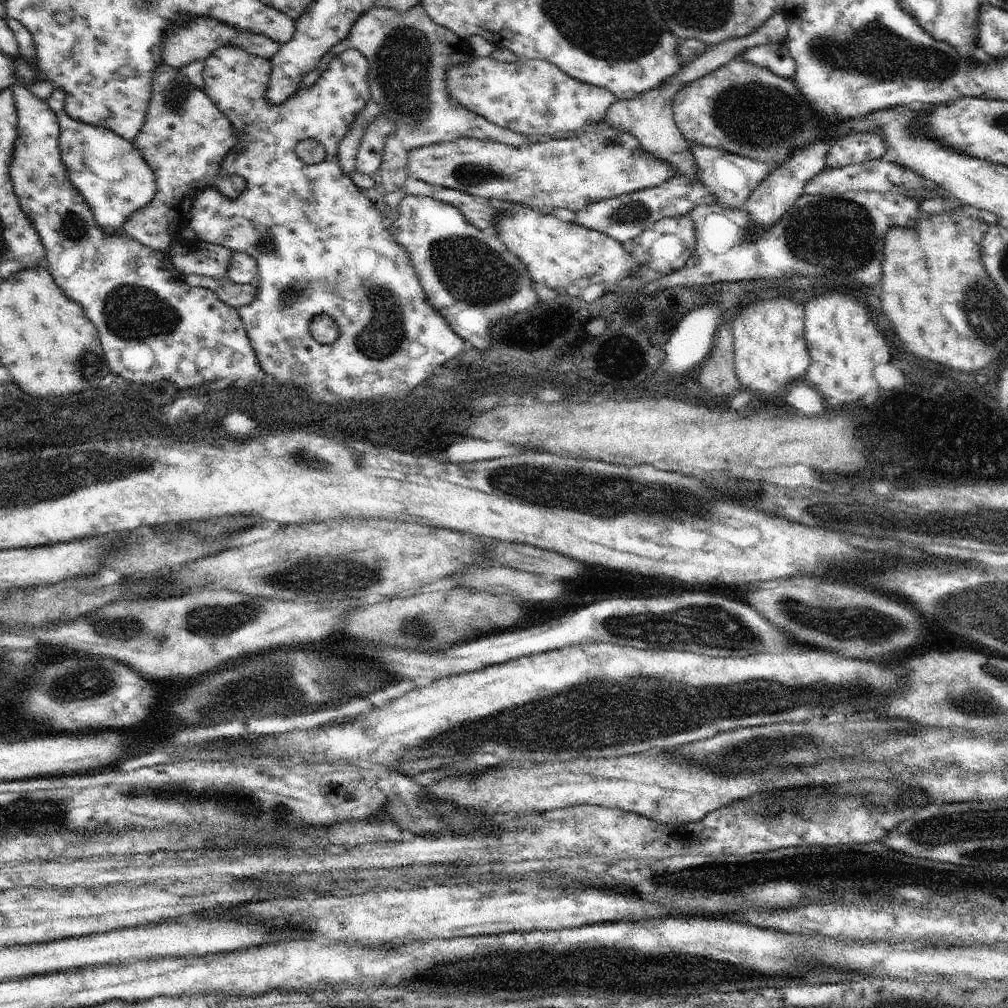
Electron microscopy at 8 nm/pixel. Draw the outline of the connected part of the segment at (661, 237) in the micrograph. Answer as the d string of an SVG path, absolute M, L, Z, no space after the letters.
M686 216L676 218L668 217L660 219L655 225L647 228L640 236L637 236L632 243L632 256L642 266L660 272L660 274L672 274L680 270L688 259L695 253L697 238L694 223Z

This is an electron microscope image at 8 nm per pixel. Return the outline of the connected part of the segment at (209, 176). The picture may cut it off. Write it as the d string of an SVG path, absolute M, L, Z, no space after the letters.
M164 63L157 67L153 74L153 85L149 109L144 119L142 130L136 135L132 144L139 150L150 170L155 174L157 191L155 197L142 209L136 210L123 224L123 232L134 240L149 246L152 250L165 252L177 240L179 222L186 223L190 218L188 211L192 202L204 188L213 182L230 150L237 146L237 132L232 123L222 114L210 97L198 90L195 95L184 103L175 105L175 100L169 97L168 88L176 87L181 82L179 68Z

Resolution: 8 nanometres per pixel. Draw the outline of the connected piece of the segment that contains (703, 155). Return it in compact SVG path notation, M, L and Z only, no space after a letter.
M687 141L687 145L693 154L697 168L703 171L703 183L716 198L715 204L724 205L730 209L740 209L763 178L777 167L775 163L749 159L722 149L697 145L692 141Z

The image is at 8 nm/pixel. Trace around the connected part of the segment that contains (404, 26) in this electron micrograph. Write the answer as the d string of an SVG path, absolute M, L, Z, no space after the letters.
M422 5L420 7L411 7L406 12L372 7L369 11L361 14L360 18L354 23L350 34L340 44L332 47L324 55L324 58L321 58L317 67L301 80L300 87L311 87L327 69L333 58L348 49L361 52L368 60L370 100L374 103L374 110L379 111L381 116L388 117L395 124L395 131L386 137L384 156L378 170L381 176L378 182L384 186L388 196L393 198L402 192L404 183L410 177L407 171L408 155L414 149L468 137L515 147L529 144L527 136L490 122L488 119L474 113L473 110L460 105L456 99L449 95L445 87L448 71L453 65L468 63L473 54L464 38L459 37L445 26L436 24Z

